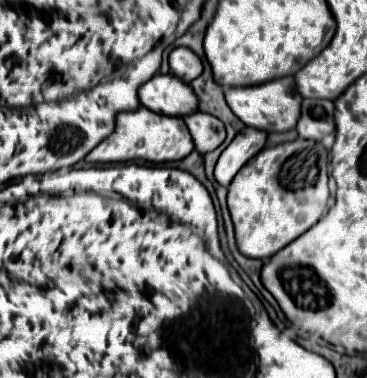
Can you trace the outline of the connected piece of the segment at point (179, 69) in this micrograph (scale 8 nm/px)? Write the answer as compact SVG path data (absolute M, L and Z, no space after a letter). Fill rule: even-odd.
M189 48L171 50L169 66L171 66L171 74L175 74L177 78L181 78L187 84L191 80L195 80L197 76L201 76L201 72L203 72L203 64L201 64L199 56Z

